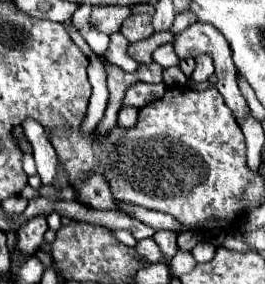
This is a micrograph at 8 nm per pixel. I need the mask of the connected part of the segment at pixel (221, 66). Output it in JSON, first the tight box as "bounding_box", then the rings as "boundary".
{"bounding_box":[173,23,249,125],"boundary":[[[195,23],[191,27],[187,27],[183,33],[179,33],[173,41],[173,47],[175,47],[175,53],[179,55],[179,59],[185,59],[185,57],[197,57],[197,55],[211,55],[213,59],[213,65],[215,65],[215,75],[219,77],[219,93],[223,95],[225,99],[225,105],[231,109],[237,125],[241,125],[241,121],[249,115],[249,107],[247,107],[247,101],[245,97],[241,95],[239,91],[239,85],[237,85],[237,67],[233,65],[233,59],[231,59],[231,47],[227,45],[227,39],[223,37],[223,33],[219,29],[215,29],[213,25],[209,23]]]}

